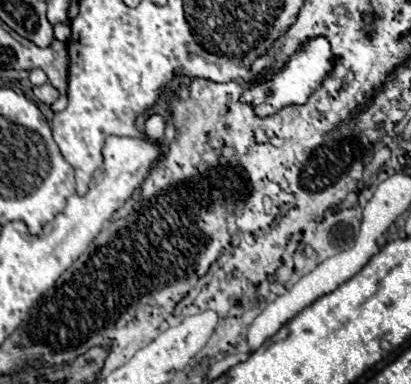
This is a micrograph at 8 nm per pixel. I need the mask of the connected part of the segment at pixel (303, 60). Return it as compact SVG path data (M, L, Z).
M308 37L308 41L300 43L300 49L296 49L296 53L292 53L292 57L288 57L288 61L280 69L270 69L250 79L240 95L240 101L250 103L258 117L274 115L288 105L304 105L308 97L322 85L334 63L336 57L332 53L328 37Z

